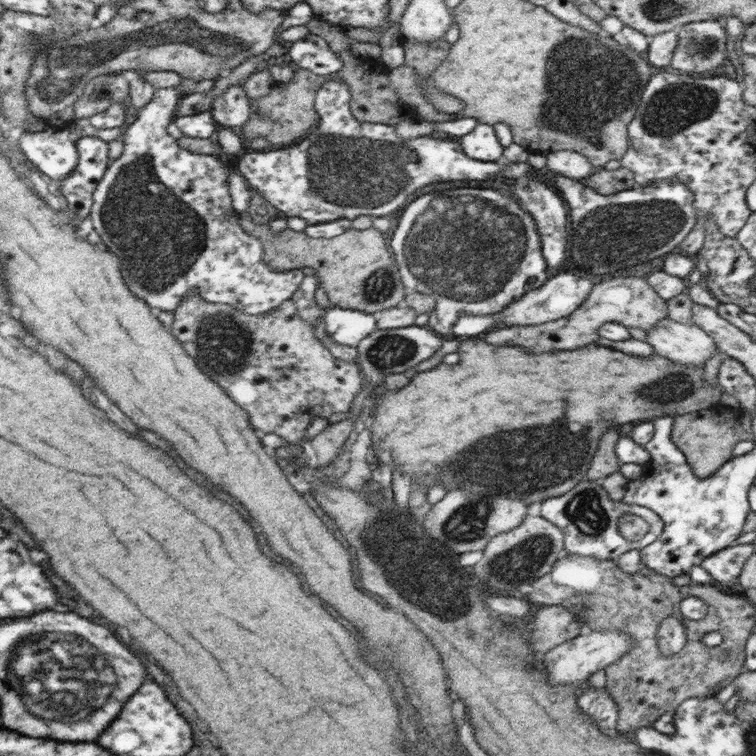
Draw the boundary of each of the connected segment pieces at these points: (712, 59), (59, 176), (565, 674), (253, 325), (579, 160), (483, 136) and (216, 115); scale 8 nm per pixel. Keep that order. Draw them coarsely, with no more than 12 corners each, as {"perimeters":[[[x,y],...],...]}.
{"perimeters":[[[716,19],[680,26],[671,70],[721,73],[727,32]],[[71,128],[20,136],[31,166],[56,182],[78,166]],[[585,631],[550,650],[552,684],[584,682],[624,657],[632,636]],[[196,289],[171,326],[256,430],[292,446],[364,377],[296,314]],[[570,149],[547,152],[545,168],[584,180],[597,171]],[[490,124],[460,138],[474,160],[502,160],[504,148]],[[234,84],[214,98],[218,124],[242,129],[250,118],[249,98]]]}

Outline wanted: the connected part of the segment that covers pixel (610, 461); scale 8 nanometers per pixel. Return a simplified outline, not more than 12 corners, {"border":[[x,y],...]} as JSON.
{"border":[[618,434],[600,440],[586,479],[602,481],[619,470]]}

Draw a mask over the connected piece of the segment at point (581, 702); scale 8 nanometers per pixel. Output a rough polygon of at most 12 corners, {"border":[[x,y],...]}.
{"border":[[590,687],[578,706],[616,734],[619,706],[608,691]]}

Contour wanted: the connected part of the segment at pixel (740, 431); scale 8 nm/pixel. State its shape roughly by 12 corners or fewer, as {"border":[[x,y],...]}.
{"border":[[717,404],[676,416],[672,440],[708,478],[753,441],[753,415]]}

